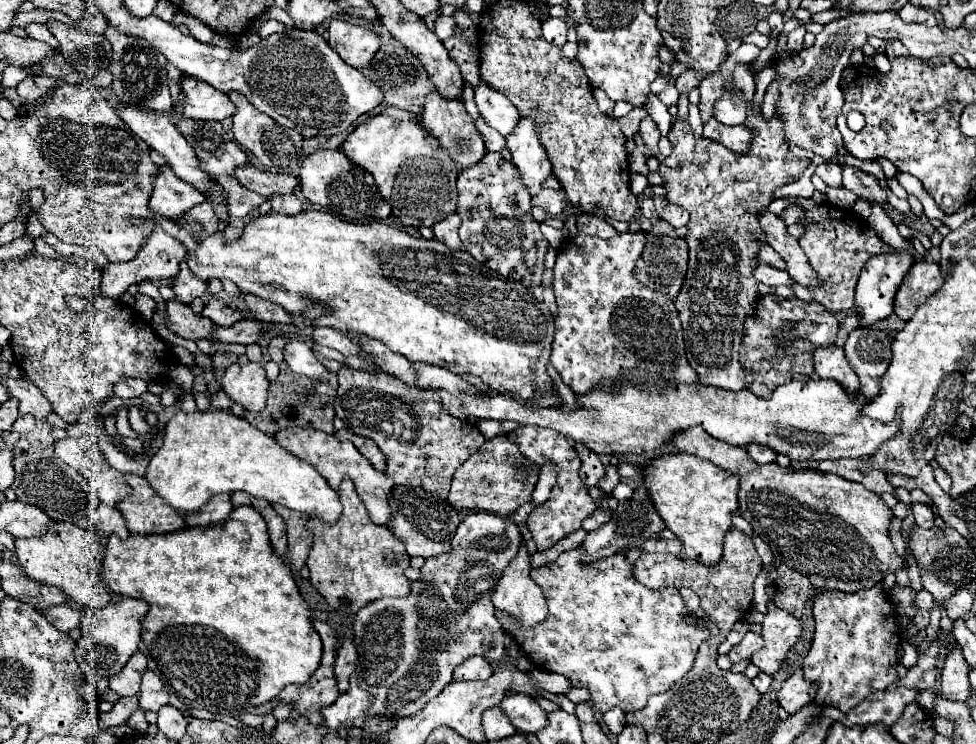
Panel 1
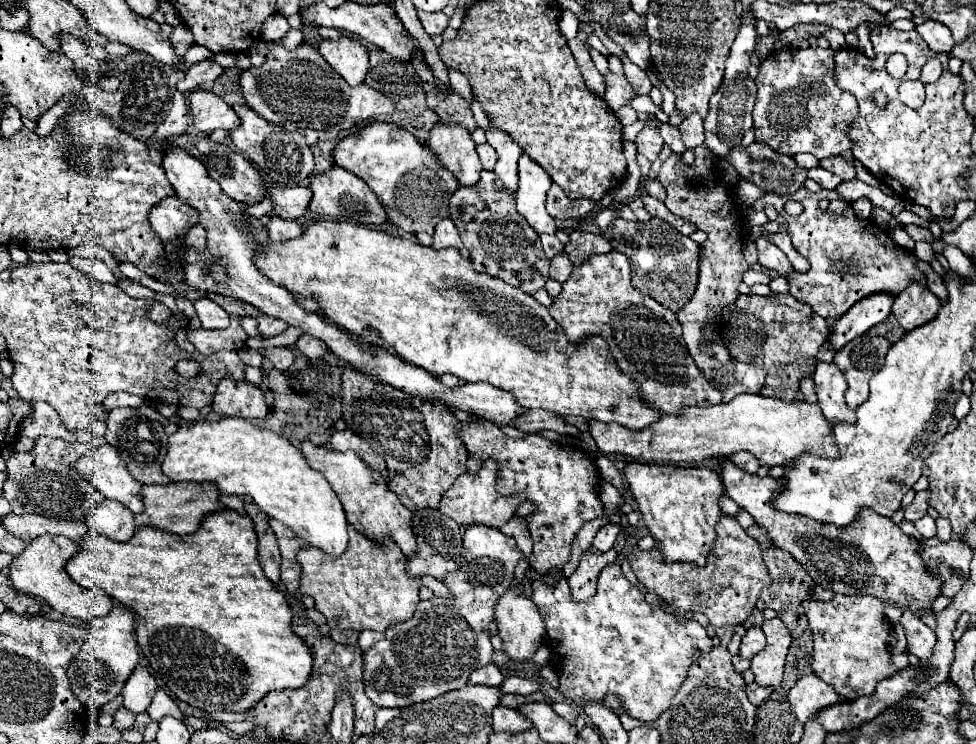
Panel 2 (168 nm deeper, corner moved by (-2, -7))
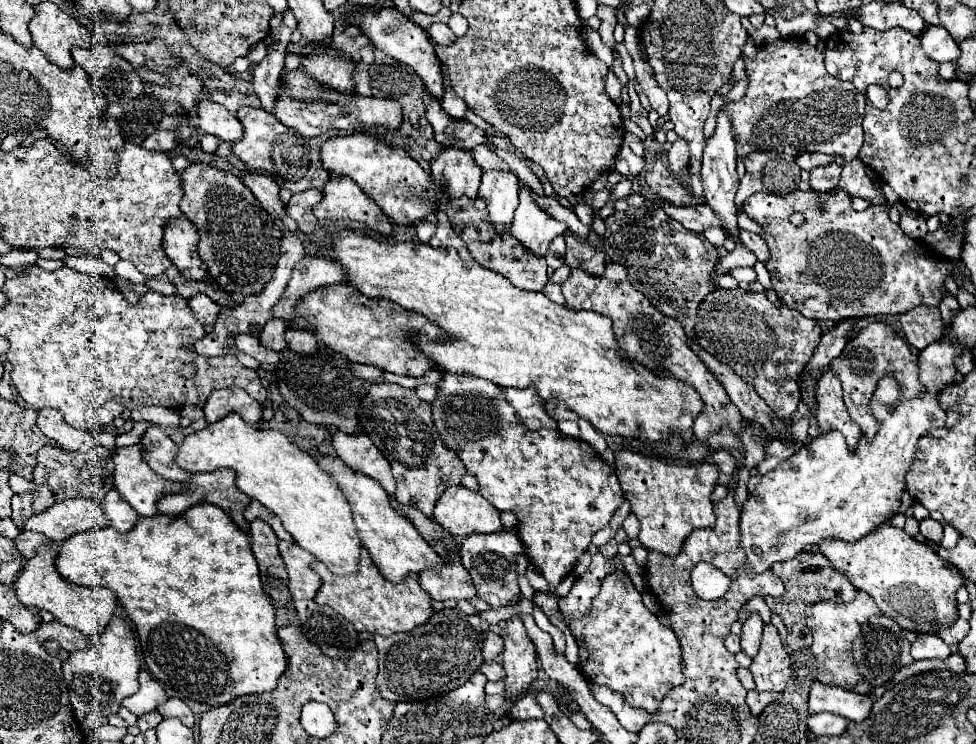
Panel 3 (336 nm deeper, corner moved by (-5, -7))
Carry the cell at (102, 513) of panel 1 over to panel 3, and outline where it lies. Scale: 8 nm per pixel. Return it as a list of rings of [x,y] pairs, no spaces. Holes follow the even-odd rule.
[[[111,489],[105,495],[103,509],[109,515],[113,529],[117,529],[119,533],[127,533],[127,531],[133,529],[133,525],[137,521],[137,513],[135,513],[135,509],[131,505],[127,505],[127,501],[121,499],[121,495],[115,489]]]

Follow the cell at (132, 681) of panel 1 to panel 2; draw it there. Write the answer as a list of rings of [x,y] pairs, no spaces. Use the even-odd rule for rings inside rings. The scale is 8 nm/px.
[[[136,667],[122,689],[124,707],[134,713],[142,713],[148,709],[154,693],[156,693],[156,681],[150,675],[150,671],[146,667]]]

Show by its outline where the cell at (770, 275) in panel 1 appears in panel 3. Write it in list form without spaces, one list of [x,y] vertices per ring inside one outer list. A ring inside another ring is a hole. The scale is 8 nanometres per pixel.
[[[737,267],[737,269],[731,269],[729,275],[731,275],[733,279],[737,279],[739,283],[741,283],[741,281],[743,281],[743,283],[751,283],[751,281],[757,279],[755,269],[751,269],[751,267]]]

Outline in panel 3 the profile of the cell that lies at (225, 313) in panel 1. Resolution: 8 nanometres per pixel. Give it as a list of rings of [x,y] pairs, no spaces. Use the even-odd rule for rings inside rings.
[[[197,293],[197,295],[191,297],[187,303],[189,303],[189,307],[191,307],[193,317],[199,319],[203,325],[213,325],[213,323],[215,323],[215,317],[217,317],[219,311],[221,311],[221,307],[219,307],[215,301],[211,301],[207,295],[203,295],[203,293]]]

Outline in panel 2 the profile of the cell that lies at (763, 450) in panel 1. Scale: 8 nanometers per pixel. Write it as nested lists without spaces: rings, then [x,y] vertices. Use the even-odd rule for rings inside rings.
[[[740,451],[740,453],[734,453],[732,457],[728,457],[732,463],[736,463],[738,467],[742,467],[746,473],[758,473],[760,469],[760,461],[748,453],[748,451]]]

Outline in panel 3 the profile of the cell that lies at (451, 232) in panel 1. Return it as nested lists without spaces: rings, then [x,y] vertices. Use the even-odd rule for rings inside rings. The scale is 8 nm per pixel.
[[[443,211],[437,213],[437,233],[429,239],[429,245],[431,247],[455,247],[457,253],[463,259],[469,259],[471,257],[469,251],[467,251],[467,247],[463,245],[463,241],[451,229],[451,223],[449,223],[449,219],[447,219],[447,215]]]

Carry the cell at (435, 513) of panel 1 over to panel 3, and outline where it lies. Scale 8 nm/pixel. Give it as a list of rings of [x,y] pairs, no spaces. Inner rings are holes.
[[[451,551],[445,565],[439,569],[427,569],[419,575],[421,587],[427,591],[427,595],[435,601],[447,601],[447,599],[473,599],[477,597],[471,575],[461,563],[461,557],[457,551]]]

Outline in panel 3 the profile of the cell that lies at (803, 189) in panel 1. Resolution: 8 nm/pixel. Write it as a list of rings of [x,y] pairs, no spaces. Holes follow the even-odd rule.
[[[661,203],[665,209],[665,213],[669,217],[673,217],[675,221],[679,221],[685,229],[691,229],[693,233],[703,233],[707,227],[721,227],[719,219],[715,217],[715,213],[711,213],[709,205],[685,205],[685,207],[677,207],[677,205],[667,205]]]

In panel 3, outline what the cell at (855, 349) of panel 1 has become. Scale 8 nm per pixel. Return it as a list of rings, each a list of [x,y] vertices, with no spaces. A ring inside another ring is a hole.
[[[869,323],[865,329],[861,329],[853,339],[847,341],[843,353],[831,361],[831,371],[837,375],[837,379],[843,385],[843,399],[845,407],[853,421],[859,423],[863,429],[867,441],[873,441],[879,421],[871,413],[871,399],[877,387],[877,381],[891,375],[897,379],[902,387],[902,399],[909,400],[921,397],[925,391],[925,385],[919,381],[919,367],[917,367],[917,353],[909,349],[909,345],[885,323]]]

